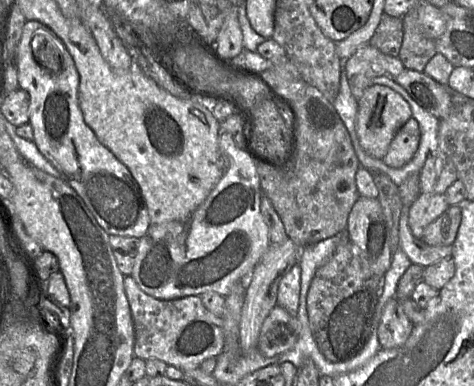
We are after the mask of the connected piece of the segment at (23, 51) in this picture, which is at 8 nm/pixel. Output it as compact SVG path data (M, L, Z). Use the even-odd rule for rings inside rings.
M27 20L23 27L16 58L19 89L28 92L30 96L29 124L33 127L33 142L39 151L76 191L93 214L98 224L108 235L134 237L138 239L145 236L151 226L151 221L140 188L129 169L98 140L93 130L85 123L78 101L79 73L73 58L63 42L46 25L39 21ZM37 35L44 36L46 40L53 41L56 45L60 52L61 60L61 68L59 71L52 71L45 68L36 61L32 54L31 44L32 39Z

